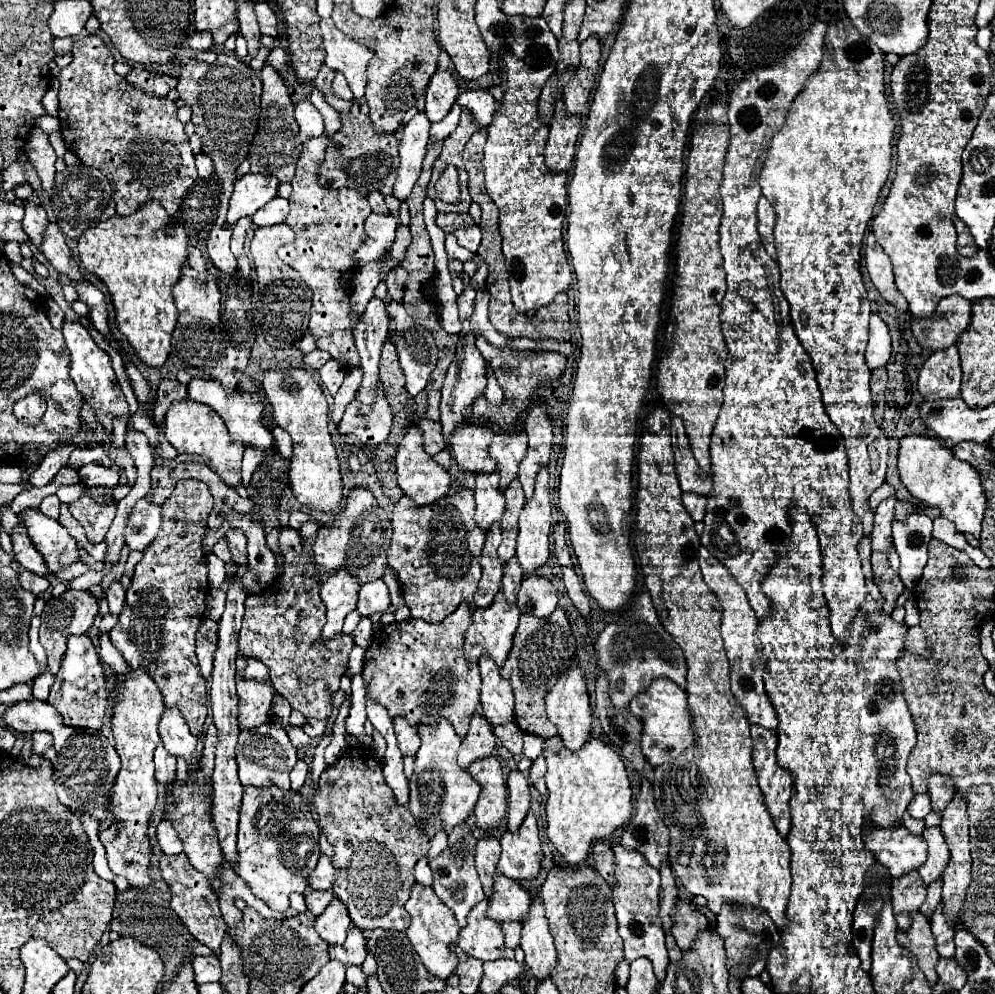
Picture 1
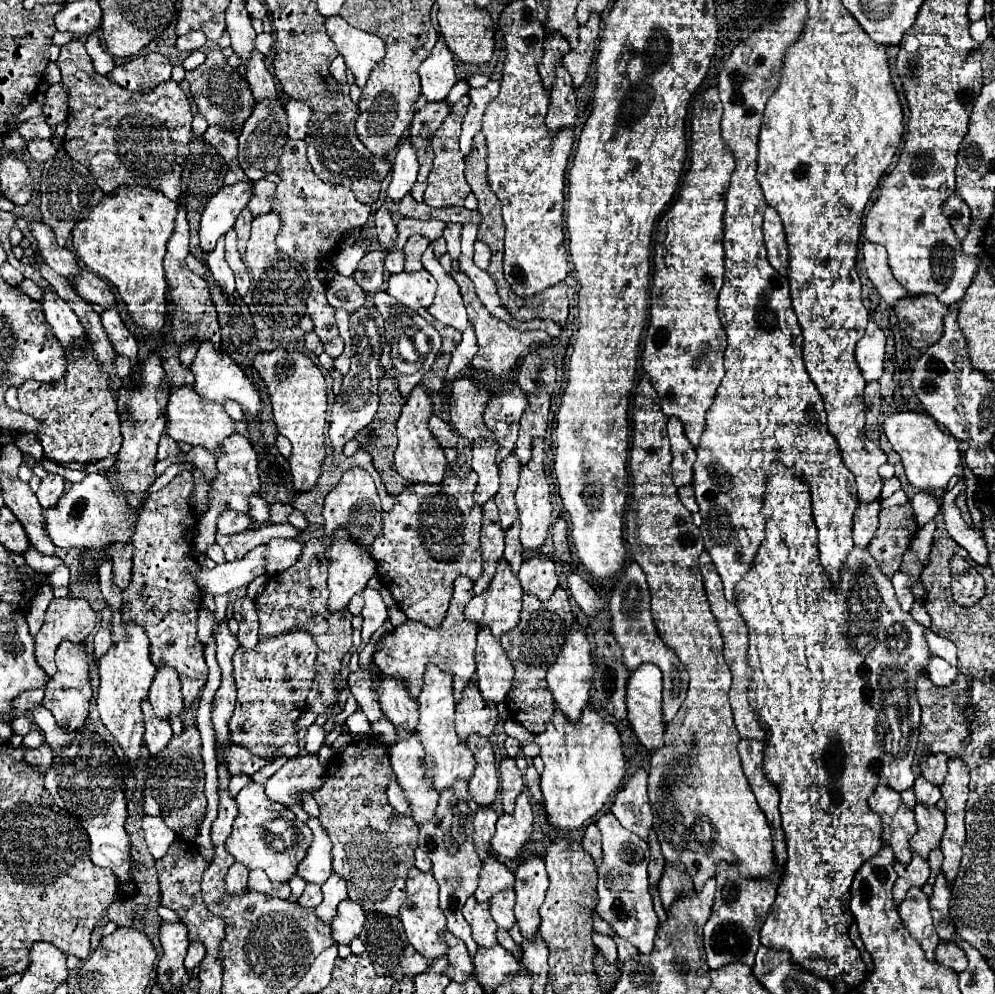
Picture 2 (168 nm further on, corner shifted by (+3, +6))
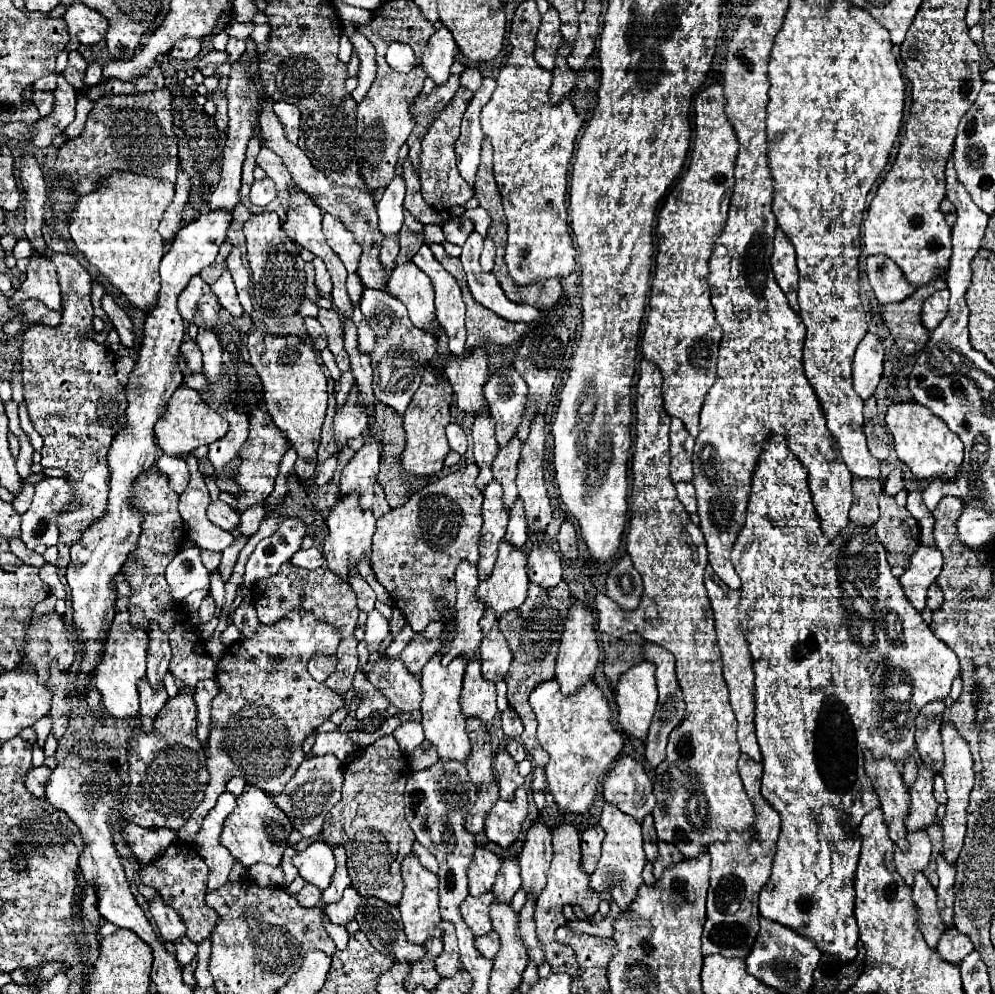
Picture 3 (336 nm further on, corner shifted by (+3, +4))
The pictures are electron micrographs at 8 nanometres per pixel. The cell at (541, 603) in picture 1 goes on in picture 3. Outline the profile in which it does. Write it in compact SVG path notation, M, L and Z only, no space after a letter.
M533 549L527 557L527 577L539 587L551 589L561 581L561 559L551 549Z

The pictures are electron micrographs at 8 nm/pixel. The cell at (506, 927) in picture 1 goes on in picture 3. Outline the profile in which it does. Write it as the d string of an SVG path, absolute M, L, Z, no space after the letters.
M507 859L503 861L503 867L497 875L497 881L493 885L493 895L501 903L511 903L513 895L521 887L521 877L519 877L519 863L517 859Z

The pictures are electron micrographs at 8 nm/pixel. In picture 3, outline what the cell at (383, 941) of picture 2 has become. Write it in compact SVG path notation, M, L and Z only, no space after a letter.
M375 897L363 899L355 921L367 935L369 943L373 943L377 951L393 953L393 959L397 963L417 963L417 959L425 957L425 947L411 945L405 939L399 909L395 905L389 905Z

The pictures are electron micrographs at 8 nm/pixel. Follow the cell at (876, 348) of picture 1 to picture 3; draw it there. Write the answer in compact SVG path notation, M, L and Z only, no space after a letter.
M867 333L857 345L853 359L853 387L861 399L875 393L883 375L883 345L877 335Z

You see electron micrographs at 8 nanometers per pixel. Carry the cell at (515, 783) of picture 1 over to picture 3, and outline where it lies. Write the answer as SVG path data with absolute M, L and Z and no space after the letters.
M499 749L493 767L495 767L497 783L499 783L499 789L501 789L501 799L505 799L505 801L513 799L515 789L521 787L523 781L525 781L521 777L521 773L517 771L517 763L513 761L513 757L505 749Z

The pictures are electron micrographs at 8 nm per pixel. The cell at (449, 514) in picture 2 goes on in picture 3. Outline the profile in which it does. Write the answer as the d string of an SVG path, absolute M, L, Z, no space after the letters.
M467 465L463 471L439 477L411 495L405 505L391 509L377 519L371 567L377 581L389 591L395 607L405 615L413 631L425 631L429 623L447 619L437 605L439 601L445 601L453 611L453 575L457 565L461 561L477 565L479 531L483 525L483 493L475 487L477 475L479 467Z

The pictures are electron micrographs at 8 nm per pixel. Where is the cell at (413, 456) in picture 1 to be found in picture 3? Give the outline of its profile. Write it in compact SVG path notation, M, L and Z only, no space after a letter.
M429 365L425 369L423 381L415 391L405 415L403 415L403 429L405 429L405 449L401 453L401 465L409 475L437 475L443 469L443 461L449 453L445 425L449 423L449 403L453 397L453 389L449 383L439 377Z

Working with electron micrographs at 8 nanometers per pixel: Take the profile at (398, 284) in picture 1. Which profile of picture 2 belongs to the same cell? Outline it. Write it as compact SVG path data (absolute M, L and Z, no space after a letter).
M397 249L397 251L387 253L387 257L385 257L385 267L387 267L389 273L401 273L401 271L403 271L403 261L405 261L403 251Z

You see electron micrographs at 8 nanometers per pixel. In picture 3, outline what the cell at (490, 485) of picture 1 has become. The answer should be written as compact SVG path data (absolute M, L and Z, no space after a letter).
M477 415L475 425L471 429L473 435L473 455L475 463L481 469L481 475L477 477L477 487L483 491L487 483L493 479L491 463L499 451L499 445L495 441L495 425L489 415Z

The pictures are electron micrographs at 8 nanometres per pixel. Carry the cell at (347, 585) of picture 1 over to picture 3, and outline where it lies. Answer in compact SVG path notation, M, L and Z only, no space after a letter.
M349 495L347 499L341 499L335 503L335 507L329 513L327 519L329 535L323 545L323 555L327 561L327 567L337 575L337 579L349 581L349 571L357 569L363 557L371 557L371 537L375 533L375 517L373 513L361 511L357 495Z

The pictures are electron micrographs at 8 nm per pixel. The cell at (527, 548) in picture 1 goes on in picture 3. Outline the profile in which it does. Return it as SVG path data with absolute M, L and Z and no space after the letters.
M537 415L531 423L531 433L521 449L517 487L519 499L525 505L525 515L531 533L541 533L551 521L551 505L543 481L543 453L545 453L545 433L543 415Z

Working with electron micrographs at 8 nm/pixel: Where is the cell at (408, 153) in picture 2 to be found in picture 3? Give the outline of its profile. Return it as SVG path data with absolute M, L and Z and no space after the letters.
M395 175L395 179L391 179L391 183L385 187L377 203L379 229L383 235L399 233L403 225L403 197L405 197L403 175Z

